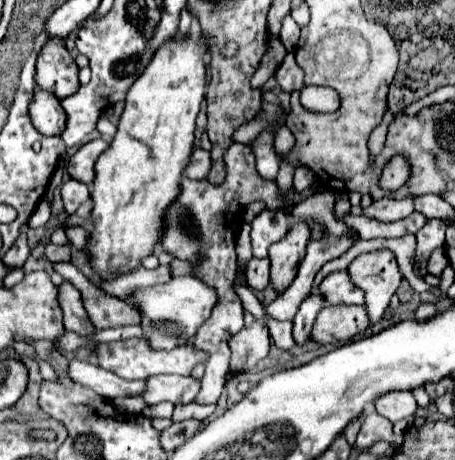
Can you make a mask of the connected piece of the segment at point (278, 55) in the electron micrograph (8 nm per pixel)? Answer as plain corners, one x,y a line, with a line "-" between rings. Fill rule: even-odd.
269,36
267,52
265,52
265,56
261,58
261,64
259,64
259,68
257,68
255,76
253,76
255,88
261,88
261,86
275,74
275,70
277,70
279,64
283,62
285,54
287,54
287,50
285,50
285,46
281,44
281,40
275,38
275,36

